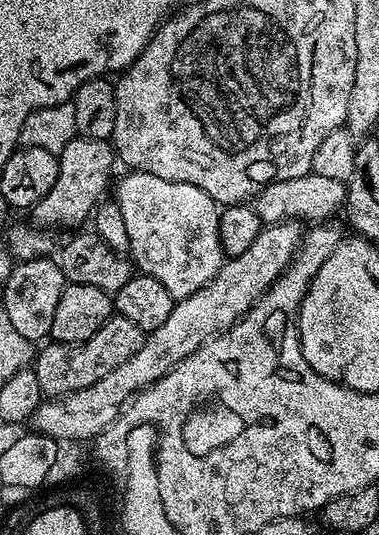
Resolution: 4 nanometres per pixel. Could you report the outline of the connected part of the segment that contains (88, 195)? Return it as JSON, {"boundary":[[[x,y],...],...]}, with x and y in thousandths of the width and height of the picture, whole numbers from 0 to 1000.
{"boundary":[[[198,252],[166,275],[161,292],[169,295],[169,305],[156,307],[153,333],[137,357],[127,357],[116,372],[106,372],[84,385],[92,422],[156,421],[164,428],[185,428],[193,421],[211,419],[224,406],[230,411],[282,366],[280,351],[290,346],[290,321],[298,320],[301,308],[306,310],[306,288],[288,262],[266,264]]]}

